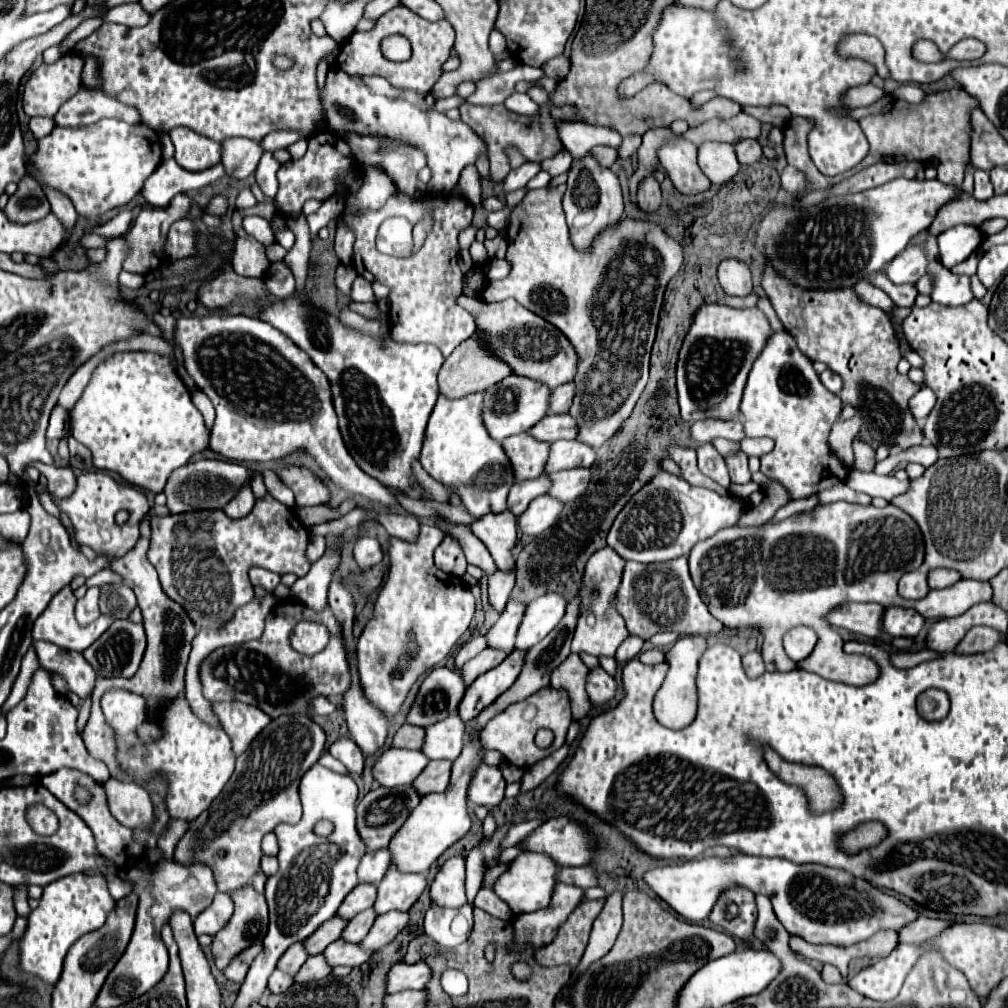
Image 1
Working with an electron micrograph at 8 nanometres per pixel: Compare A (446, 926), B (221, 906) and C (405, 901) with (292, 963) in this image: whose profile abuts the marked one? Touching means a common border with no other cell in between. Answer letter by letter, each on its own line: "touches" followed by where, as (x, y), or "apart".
A: apart
B: apart
C: apart

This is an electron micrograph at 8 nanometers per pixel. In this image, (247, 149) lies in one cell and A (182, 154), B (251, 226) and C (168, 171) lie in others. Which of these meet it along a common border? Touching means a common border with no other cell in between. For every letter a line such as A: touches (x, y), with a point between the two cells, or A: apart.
A: touches (221, 152)
B: apart
C: touches (223, 169)

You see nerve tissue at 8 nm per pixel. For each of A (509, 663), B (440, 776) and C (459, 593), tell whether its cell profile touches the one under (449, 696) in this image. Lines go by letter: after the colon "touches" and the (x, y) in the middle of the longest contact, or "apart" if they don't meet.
A: touches (461, 700)
B: apart
C: touches (431, 669)

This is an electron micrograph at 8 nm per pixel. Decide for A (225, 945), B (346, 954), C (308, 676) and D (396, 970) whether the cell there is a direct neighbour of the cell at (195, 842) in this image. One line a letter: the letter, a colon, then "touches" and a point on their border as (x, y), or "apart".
A: touches (240, 888)
B: apart
C: touches (290, 715)
D: apart

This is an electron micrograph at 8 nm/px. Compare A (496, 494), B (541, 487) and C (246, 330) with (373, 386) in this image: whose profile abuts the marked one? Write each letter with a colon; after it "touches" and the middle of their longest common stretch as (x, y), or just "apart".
A: touches (426, 426)
B: apart
C: touches (331, 399)

